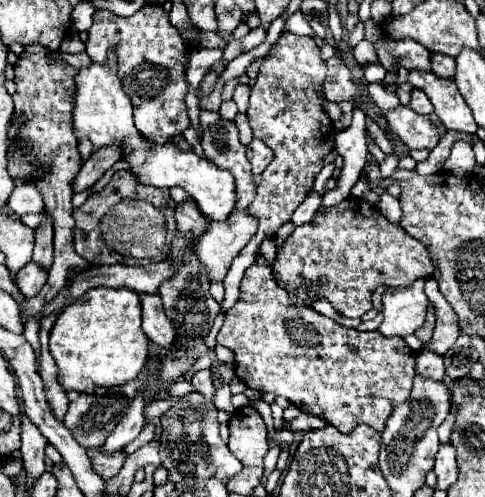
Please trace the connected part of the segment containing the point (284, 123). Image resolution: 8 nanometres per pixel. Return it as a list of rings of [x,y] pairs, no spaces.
[[[284,32],[274,48],[274,52],[262,62],[260,74],[250,92],[250,108],[246,112],[254,138],[260,138],[266,146],[274,150],[274,160],[262,172],[262,182],[258,184],[256,198],[252,200],[248,212],[258,220],[258,232],[234,258],[226,278],[226,296],[220,308],[226,312],[238,300],[238,286],[248,266],[254,264],[256,250],[264,238],[270,238],[278,228],[290,222],[290,216],[298,204],[312,190],[316,176],[324,166],[324,158],[334,150],[334,124],[324,112],[324,92],[322,84],[326,78],[326,64],[320,58],[320,48],[308,36],[298,36]]]

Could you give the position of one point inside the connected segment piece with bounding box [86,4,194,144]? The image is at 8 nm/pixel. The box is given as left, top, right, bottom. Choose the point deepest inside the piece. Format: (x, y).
(152, 56)

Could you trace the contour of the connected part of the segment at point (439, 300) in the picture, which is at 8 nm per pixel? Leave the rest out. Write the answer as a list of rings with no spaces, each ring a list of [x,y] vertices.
[[[426,276],[426,296],[436,306],[436,328],[430,344],[422,344],[422,350],[432,350],[442,356],[460,336],[458,316],[446,302],[446,298],[440,294],[438,284],[432,276]]]

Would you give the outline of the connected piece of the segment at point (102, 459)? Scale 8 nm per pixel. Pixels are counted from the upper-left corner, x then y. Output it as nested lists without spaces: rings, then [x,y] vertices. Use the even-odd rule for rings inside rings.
[[[90,448],[88,450],[88,456],[92,460],[92,466],[94,470],[104,478],[104,480],[110,480],[110,476],[118,474],[118,468],[122,468],[126,456],[122,456],[122,452],[114,452],[110,456],[102,456],[96,452],[96,448]]]

